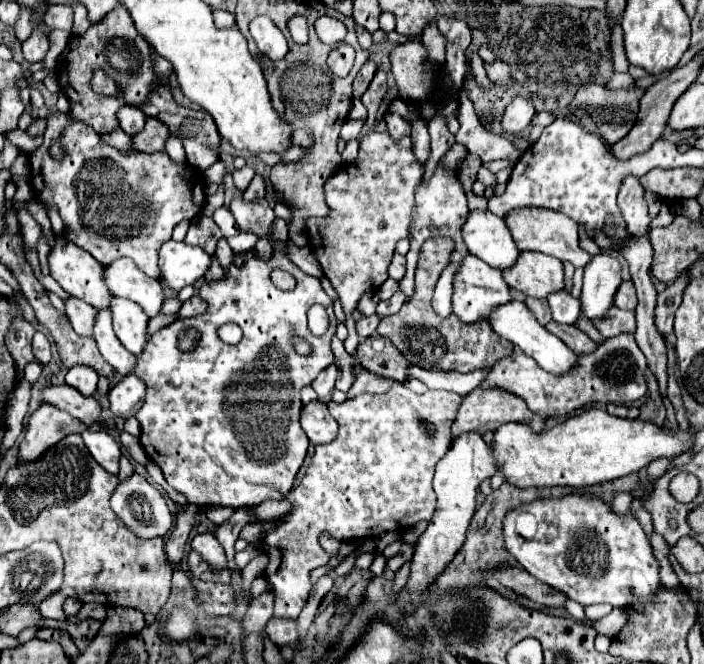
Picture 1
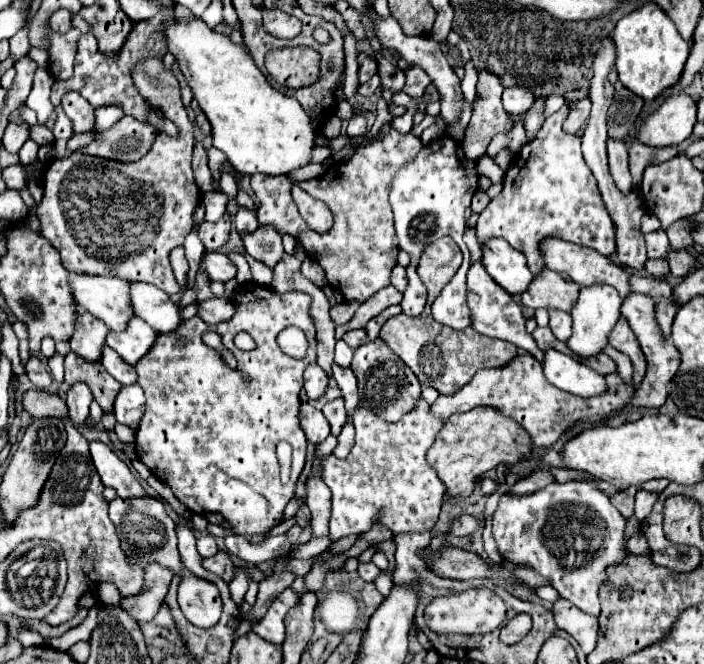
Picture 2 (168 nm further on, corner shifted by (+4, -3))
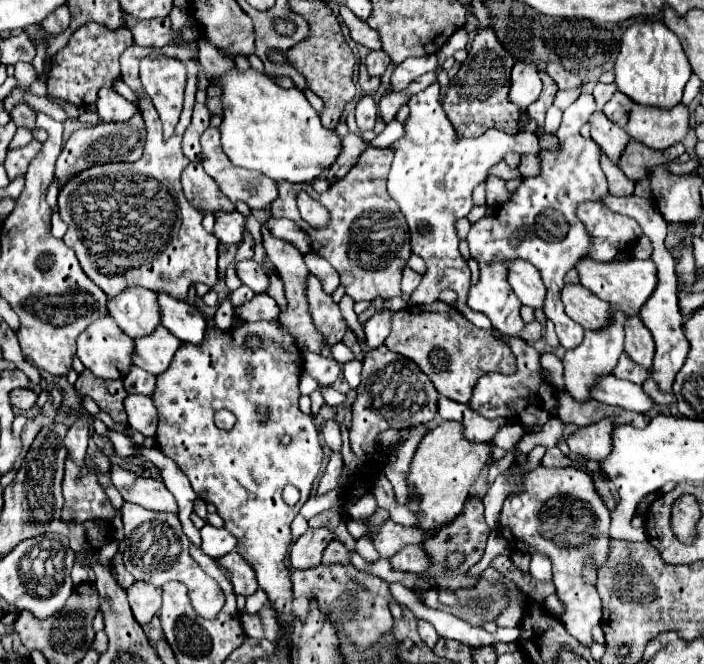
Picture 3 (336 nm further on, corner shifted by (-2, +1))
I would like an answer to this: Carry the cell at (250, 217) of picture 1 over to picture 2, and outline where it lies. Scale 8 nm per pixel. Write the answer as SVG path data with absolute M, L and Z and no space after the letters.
M260 226L254 234L242 236L242 240L244 240L246 252L254 260L258 260L270 268L274 268L284 254L282 236L278 236L278 232L270 226Z

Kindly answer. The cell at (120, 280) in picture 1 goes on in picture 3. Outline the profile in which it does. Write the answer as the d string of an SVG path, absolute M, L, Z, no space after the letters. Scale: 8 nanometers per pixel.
M166 292L158 294L158 304L160 304L160 322L164 328L168 328L182 342L192 344L202 342L206 320L192 304L176 300Z

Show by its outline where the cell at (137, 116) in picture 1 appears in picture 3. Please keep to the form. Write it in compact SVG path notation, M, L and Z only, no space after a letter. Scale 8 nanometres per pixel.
M102 88L98 92L98 100L96 100L96 108L98 108L98 116L102 122L126 122L130 120L138 110L132 102L128 102L126 98L122 98L118 92Z

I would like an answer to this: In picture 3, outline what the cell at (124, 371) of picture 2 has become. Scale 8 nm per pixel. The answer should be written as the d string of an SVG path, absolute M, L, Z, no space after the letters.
M138 366L130 368L130 370L128 370L128 376L124 376L124 388L126 388L126 392L152 396L154 386L156 386L156 376L140 370Z

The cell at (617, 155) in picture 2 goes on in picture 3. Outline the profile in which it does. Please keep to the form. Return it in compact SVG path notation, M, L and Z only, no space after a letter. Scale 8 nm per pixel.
M594 112L590 116L590 124L592 124L592 138L600 144L602 152L614 162L618 164L626 144L630 142L630 136L626 130L622 130L620 126L612 124L602 112Z

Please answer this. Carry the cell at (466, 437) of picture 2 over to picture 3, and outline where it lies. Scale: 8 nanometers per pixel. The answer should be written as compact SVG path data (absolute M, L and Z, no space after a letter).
M444 420L432 432L428 432L414 454L412 470L408 474L410 496L414 494L420 498L418 526L422 530L432 530L460 516L466 500L470 498L470 488L478 480L482 468L486 468L490 462L492 444L470 442L464 436L464 426L456 420Z

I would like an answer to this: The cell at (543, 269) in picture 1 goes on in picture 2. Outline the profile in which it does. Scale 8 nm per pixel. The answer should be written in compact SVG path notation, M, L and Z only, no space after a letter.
M554 270L542 272L530 284L530 288L522 294L522 302L528 308L556 308L570 312L578 300L578 284L562 280L562 276Z

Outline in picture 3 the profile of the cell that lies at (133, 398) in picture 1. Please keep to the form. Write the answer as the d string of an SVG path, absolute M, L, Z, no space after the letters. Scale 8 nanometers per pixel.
M128 394L124 400L124 408L128 414L128 426L136 432L142 432L144 436L156 434L156 408L150 396L140 394Z

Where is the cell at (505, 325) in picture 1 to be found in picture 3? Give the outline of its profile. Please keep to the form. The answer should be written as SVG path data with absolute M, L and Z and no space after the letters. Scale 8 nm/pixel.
M604 376L596 388L592 388L592 398L610 406L620 406L624 410L634 410L646 414L652 408L652 400L636 384L628 384L616 376Z

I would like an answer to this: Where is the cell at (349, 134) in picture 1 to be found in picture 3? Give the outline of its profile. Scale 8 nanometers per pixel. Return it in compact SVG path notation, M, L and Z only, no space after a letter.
M364 96L358 106L356 106L356 124L358 128L364 130L372 130L374 128L374 120L376 120L376 102L370 96Z

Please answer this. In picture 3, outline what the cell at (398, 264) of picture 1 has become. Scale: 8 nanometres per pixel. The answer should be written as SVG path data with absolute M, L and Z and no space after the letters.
M406 266L404 272L402 272L402 292L404 292L404 294L412 294L414 288L418 286L418 282L420 282L420 274L414 272L414 270L410 270L410 268Z

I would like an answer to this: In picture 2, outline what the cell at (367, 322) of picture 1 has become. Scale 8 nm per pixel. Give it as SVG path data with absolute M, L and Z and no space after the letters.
M350 330L350 332L346 332L344 334L344 338L342 338L350 348L358 348L358 346L362 346L362 344L366 344L368 340L366 340L366 332L364 330Z

